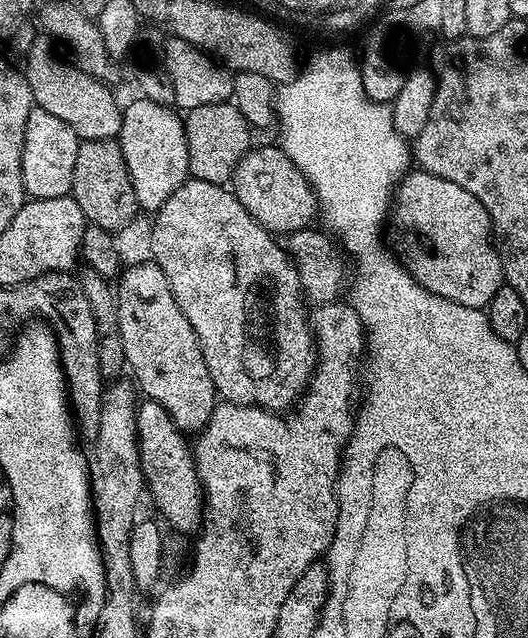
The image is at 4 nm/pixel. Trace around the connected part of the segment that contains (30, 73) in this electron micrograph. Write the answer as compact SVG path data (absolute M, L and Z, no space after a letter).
M35 40L33 47L24 54L24 72L35 106L68 123L68 127L72 127L72 131L76 131L82 141L115 140L122 126L123 106L118 105L113 91L110 90L111 86L105 81L97 81L95 77L88 76L73 64L65 65L54 54L53 47L49 45L51 42L46 41Z

